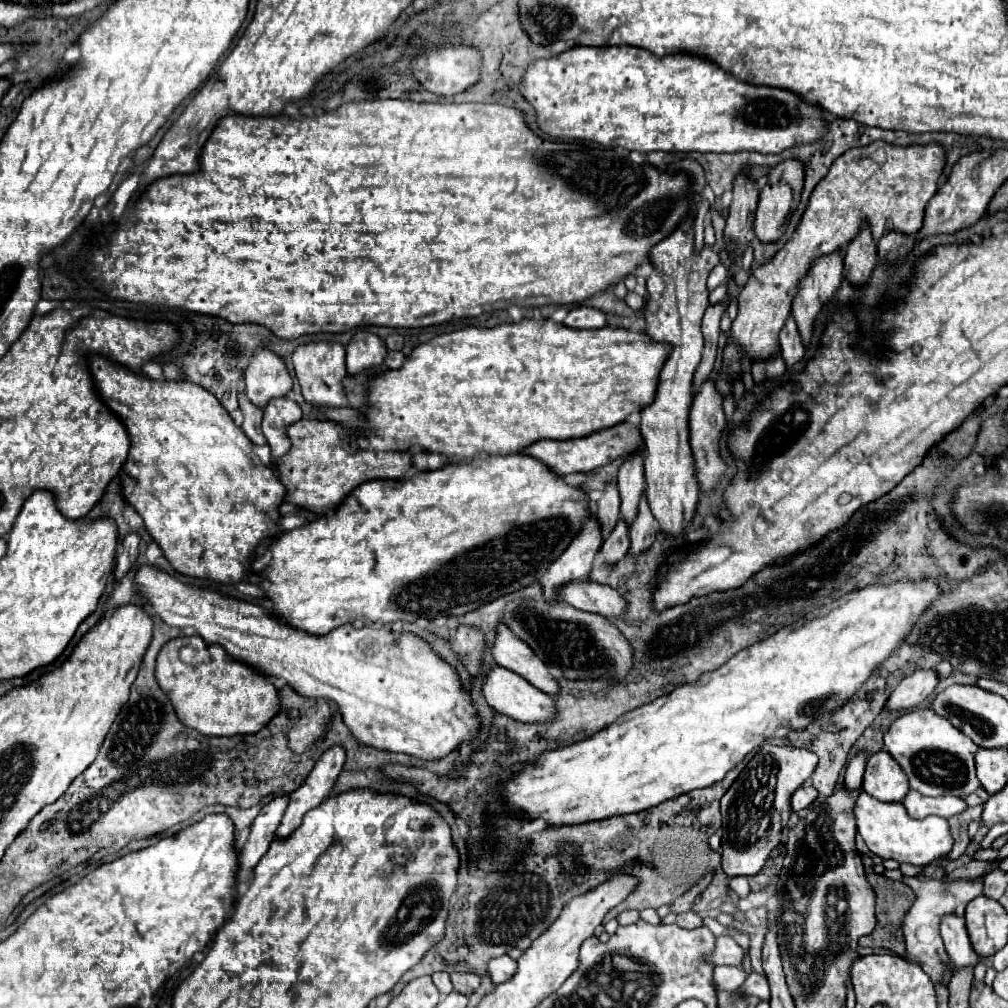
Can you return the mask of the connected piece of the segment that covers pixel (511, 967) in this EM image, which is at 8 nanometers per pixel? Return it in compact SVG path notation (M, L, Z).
M501 955L501 957L495 957L489 961L489 977L495 985L501 985L505 981L511 979L513 971L517 969L517 961L511 959L509 955Z

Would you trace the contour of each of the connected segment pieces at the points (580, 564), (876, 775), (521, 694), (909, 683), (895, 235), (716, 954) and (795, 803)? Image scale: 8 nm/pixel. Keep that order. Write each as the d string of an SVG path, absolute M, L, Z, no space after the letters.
M595 515L585 519L581 531L573 537L569 547L549 565L547 573L541 577L543 593L549 597L549 601L557 601L553 597L553 587L559 587L561 583L587 579L593 567L593 559L599 553L603 543L603 531Z
M879 751L867 759L863 791L881 801L901 801L909 791L909 783L897 761L887 751Z
M495 665L493 669L489 669L489 673L483 679L483 697L487 701L489 707L493 707L497 713L503 713L507 717L513 717L517 721L525 721L525 723L535 723L535 721L543 721L543 719L551 719L555 713L555 703L553 697L537 691L531 683L527 683L525 679L521 679L517 673Z
M917 669L909 677L905 677L897 689L891 693L885 711L895 711L895 709L915 709L921 705L937 687L939 675L935 669Z
M899 231L885 233L877 243L879 257L887 259L887 261L893 261L893 259L899 259L899 257L907 255L913 247L915 247L915 239L905 235L905 233L899 233Z
M719 935L715 939L715 949L705 955L705 963L713 967L717 965L741 967L741 961L743 961L743 949L729 935Z
M803 783L791 797L791 811L803 811L807 809L817 797L817 791L813 791L813 787L809 787L809 783Z

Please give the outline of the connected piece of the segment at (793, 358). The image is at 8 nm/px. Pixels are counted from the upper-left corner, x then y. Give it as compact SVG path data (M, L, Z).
M789 315L789 319L785 321L785 327L779 333L779 343L781 343L781 353L783 353L787 367L793 367L795 363L799 363L803 359L805 345L801 341L801 335L797 331L793 315Z

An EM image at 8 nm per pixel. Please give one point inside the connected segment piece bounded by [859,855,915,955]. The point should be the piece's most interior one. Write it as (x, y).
(894, 898)

